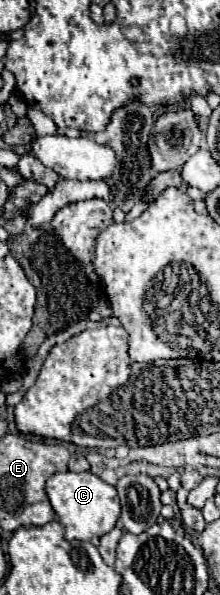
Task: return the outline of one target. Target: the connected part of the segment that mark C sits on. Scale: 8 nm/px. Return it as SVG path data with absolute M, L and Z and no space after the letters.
M54 473L46 481L46 495L50 499L50 505L54 513L58 515L58 521L64 525L66 533L64 537L68 541L94 541L96 537L106 535L120 517L120 501L116 495L116 489L108 483L104 483L94 473Z

